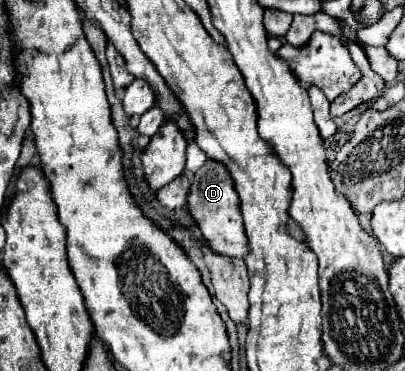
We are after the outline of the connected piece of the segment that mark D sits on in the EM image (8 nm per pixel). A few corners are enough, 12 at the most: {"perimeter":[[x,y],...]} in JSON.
{"perimeter":[[208,160],[188,212],[212,252],[244,260],[248,238],[228,170]]}

